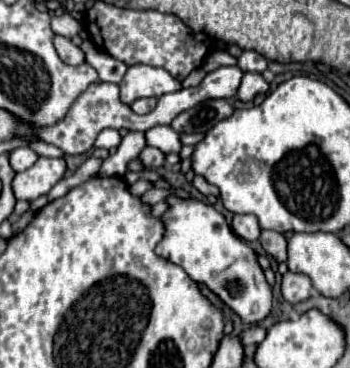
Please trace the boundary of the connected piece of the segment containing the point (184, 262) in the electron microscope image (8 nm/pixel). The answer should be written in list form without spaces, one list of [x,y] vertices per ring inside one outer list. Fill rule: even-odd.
[[[169,197],[167,203],[169,211],[163,215],[167,231],[163,241],[157,245],[155,253],[183,267],[193,281],[205,283],[245,323],[263,321],[271,311],[273,295],[271,287],[265,281],[263,269],[259,267],[257,253],[231,231],[225,217],[211,205],[205,205],[199,199],[179,199],[179,197]]]

